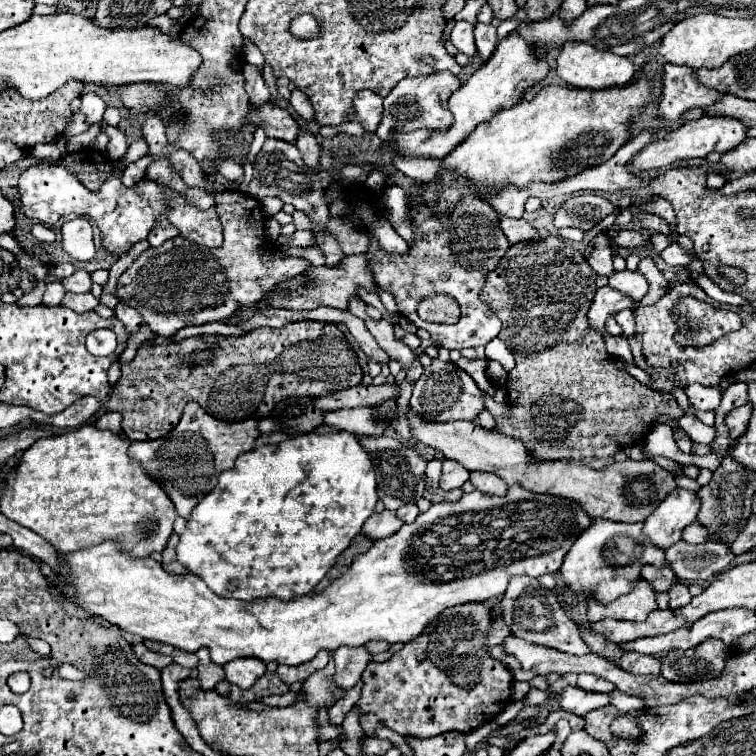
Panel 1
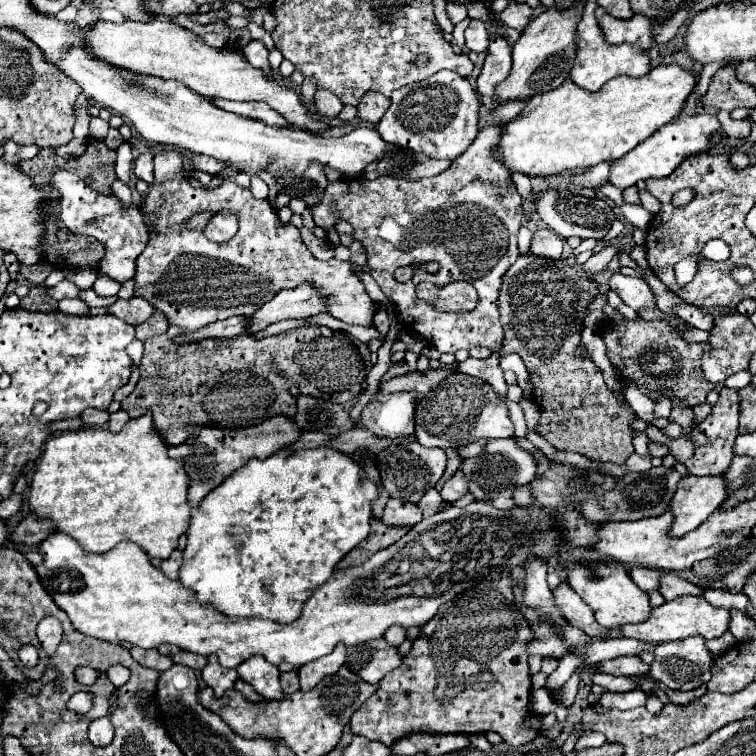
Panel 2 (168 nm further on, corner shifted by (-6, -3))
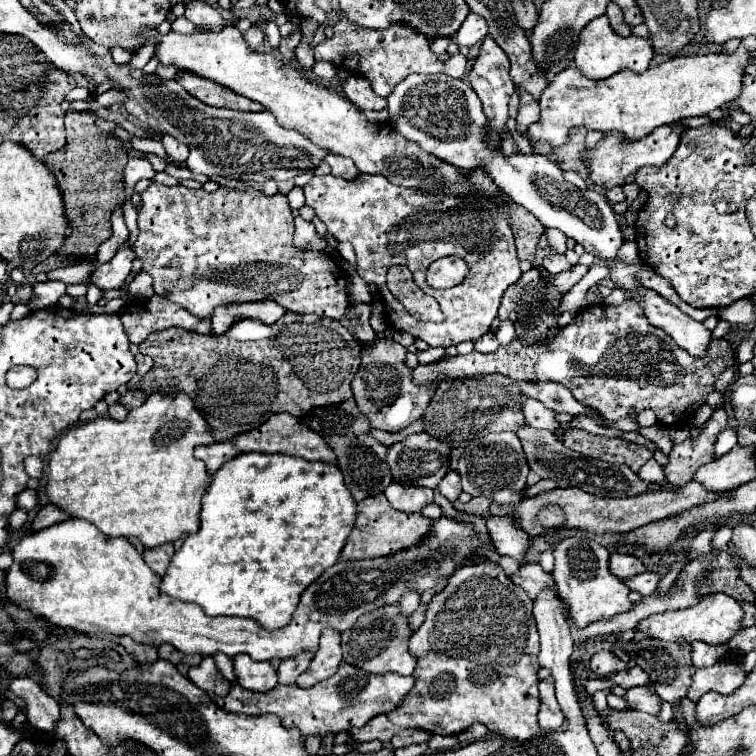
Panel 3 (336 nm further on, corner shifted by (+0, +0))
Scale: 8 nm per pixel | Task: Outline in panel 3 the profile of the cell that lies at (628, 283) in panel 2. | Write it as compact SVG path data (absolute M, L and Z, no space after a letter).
M642 290L640 294L634 294L632 300L642 306L644 316L652 326L662 328L690 356L704 358L708 354L712 332L706 330L702 322L692 320L654 290Z

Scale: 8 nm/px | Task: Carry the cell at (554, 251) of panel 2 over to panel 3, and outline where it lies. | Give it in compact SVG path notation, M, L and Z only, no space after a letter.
M550 252L550 254L544 256L542 266L544 266L550 274L560 274L560 272L572 268L572 264L566 260L566 256L560 256L560 254L554 254L554 252Z

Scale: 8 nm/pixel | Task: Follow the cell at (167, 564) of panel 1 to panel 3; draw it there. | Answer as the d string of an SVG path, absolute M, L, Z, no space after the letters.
M162 544L162 546L156 546L154 550L146 548L144 550L144 560L158 576L162 576L166 572L166 566L168 566L172 554L174 554L172 544Z

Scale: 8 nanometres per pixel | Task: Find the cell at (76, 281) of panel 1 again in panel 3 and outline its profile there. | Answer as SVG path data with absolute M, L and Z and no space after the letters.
M44 282L44 284L34 284L32 298L28 302L30 310L42 310L48 306L54 306L60 296L64 296L66 284L64 282Z

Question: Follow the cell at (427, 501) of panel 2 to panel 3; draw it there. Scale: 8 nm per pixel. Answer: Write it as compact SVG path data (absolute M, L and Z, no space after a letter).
M479 496L472 498L468 503L462 503L459 500L452 502L453 507L458 512L463 512L468 515L480 515L487 516L489 514L489 507L492 503L492 500L487 496Z

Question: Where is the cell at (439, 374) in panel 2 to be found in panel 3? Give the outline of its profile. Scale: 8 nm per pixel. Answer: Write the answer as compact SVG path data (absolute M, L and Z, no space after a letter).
M626 298L620 306L588 306L580 310L574 320L560 328L554 338L548 342L534 342L534 344L524 344L522 340L514 338L510 344L500 346L492 354L480 354L480 352L470 352L466 356L452 356L436 364L418 364L414 368L414 382L416 384L430 384L436 380L448 380L448 378L470 378L476 374L494 374L500 372L512 380L522 380L522 382L540 382L540 380L552 380L564 384L578 402L584 406L596 408L606 420L614 422L624 418L628 412L640 414L642 410L650 408L654 410L656 418L664 426L672 426L678 422L688 420L698 406L706 404L706 398L710 392L714 392L714 384L722 370L728 366L734 366L734 350L728 340L712 340L708 348L706 358L692 358L682 350L666 332L654 328L648 324L646 316L642 314L642 308L632 300Z

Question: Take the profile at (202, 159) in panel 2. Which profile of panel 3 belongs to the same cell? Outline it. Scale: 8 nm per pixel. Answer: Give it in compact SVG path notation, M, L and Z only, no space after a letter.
M162 136L162 144L164 144L164 148L166 148L166 154L172 156L178 164L182 164L182 162L188 158L188 148L186 148L182 142L178 142L176 138Z

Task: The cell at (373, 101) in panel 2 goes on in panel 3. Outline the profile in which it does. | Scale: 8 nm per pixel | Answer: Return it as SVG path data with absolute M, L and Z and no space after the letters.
M352 74L342 84L342 90L362 110L382 110L382 108L386 108L386 98L374 94L370 82L366 82L366 78L362 78L360 74Z

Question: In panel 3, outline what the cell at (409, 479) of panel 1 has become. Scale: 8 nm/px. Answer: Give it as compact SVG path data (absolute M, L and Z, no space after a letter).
M420 432L420 434L408 436L402 442L390 446L388 464L390 464L390 470L394 474L394 482L402 482L406 486L436 488L438 482L448 472L448 466L450 466L450 446L446 446L444 442L440 442L438 438L434 438L434 436L426 434L426 432Z

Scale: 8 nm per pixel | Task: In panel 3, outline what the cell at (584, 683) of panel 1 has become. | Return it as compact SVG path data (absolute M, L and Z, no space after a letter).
M632 666L632 668L626 668L622 672L610 674L608 680L612 680L614 684L628 690L628 688L634 688L634 686L646 686L650 682L650 676L640 666Z

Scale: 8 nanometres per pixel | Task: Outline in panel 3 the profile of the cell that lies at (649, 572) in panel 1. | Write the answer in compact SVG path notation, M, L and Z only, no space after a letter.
M612 552L610 554L610 572L618 578L630 578L636 574L642 574L646 568L642 564L640 558L630 556L630 554L620 554L620 552Z

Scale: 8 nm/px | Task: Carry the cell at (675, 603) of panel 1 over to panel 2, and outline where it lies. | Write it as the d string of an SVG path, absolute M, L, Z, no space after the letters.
M664 573L662 575L662 581L660 581L660 593L664 595L666 601L672 601L676 597L686 597L686 595L696 595L696 597L702 597L704 595L704 589L674 575L674 573Z

